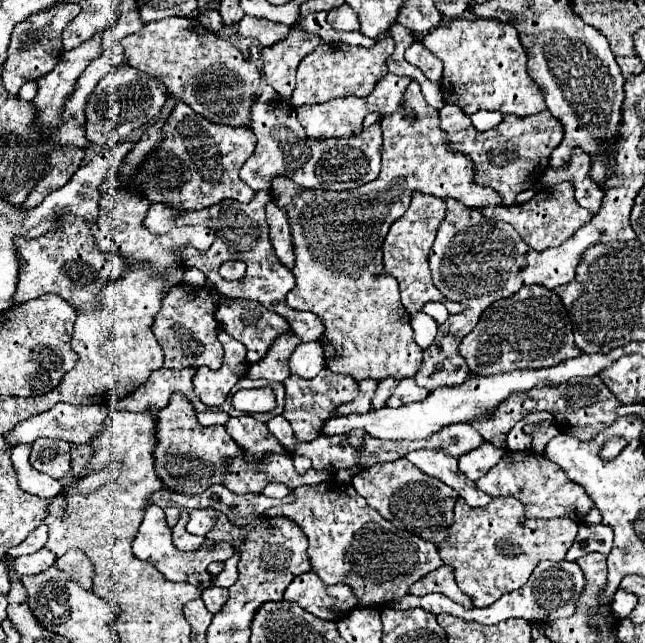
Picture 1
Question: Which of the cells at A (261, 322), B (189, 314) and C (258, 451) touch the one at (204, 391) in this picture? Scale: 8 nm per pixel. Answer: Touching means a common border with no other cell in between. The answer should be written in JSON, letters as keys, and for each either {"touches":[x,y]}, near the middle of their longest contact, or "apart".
{"A":{"touches":[239,342]},"B":{"touches":[222,358]},"C":"apart"}

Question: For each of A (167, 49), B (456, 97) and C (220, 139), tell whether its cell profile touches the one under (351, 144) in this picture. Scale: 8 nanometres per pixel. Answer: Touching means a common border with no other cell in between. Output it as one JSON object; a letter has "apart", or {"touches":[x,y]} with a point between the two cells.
{"A":{"touches":[250,114]},"B":"apart","C":{"touches":[245,162]}}

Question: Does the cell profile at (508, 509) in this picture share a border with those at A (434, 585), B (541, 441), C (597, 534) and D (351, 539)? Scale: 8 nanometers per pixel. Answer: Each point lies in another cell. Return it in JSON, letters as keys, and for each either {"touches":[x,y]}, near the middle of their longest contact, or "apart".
{"A":{"touches":[457,583]},"B":"apart","C":{"touches":[573,542]},"D":{"touches":[439,554]}}

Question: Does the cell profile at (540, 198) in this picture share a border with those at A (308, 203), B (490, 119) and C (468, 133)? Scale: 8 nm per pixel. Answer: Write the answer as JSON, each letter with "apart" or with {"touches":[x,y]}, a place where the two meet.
{"A":{"touches":[490,206]},"B":"apart","C":{"touches":[508,206]}}

